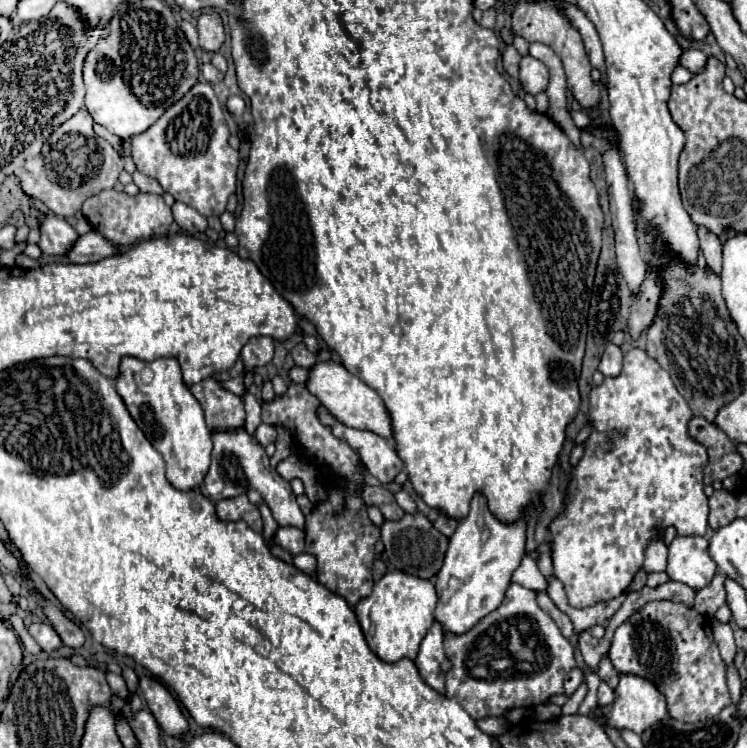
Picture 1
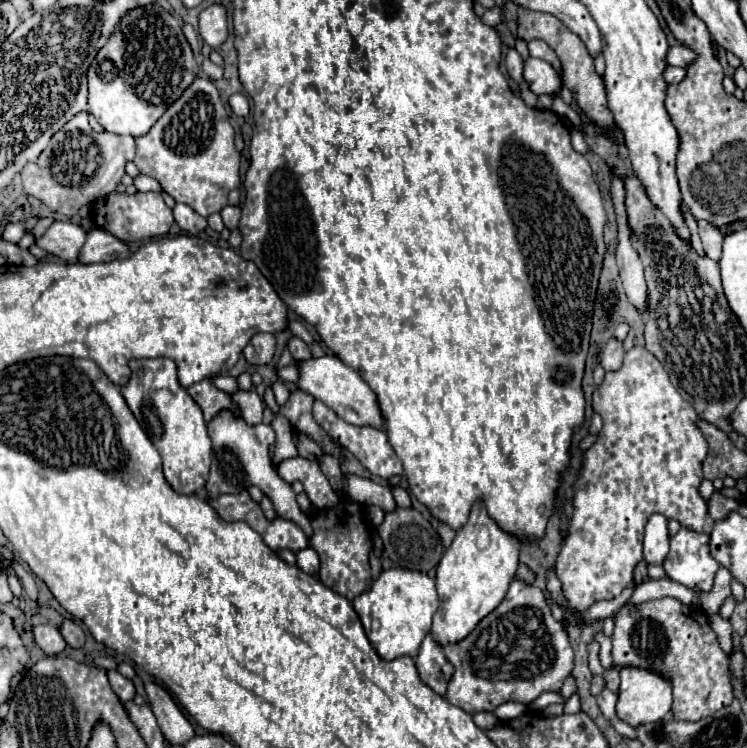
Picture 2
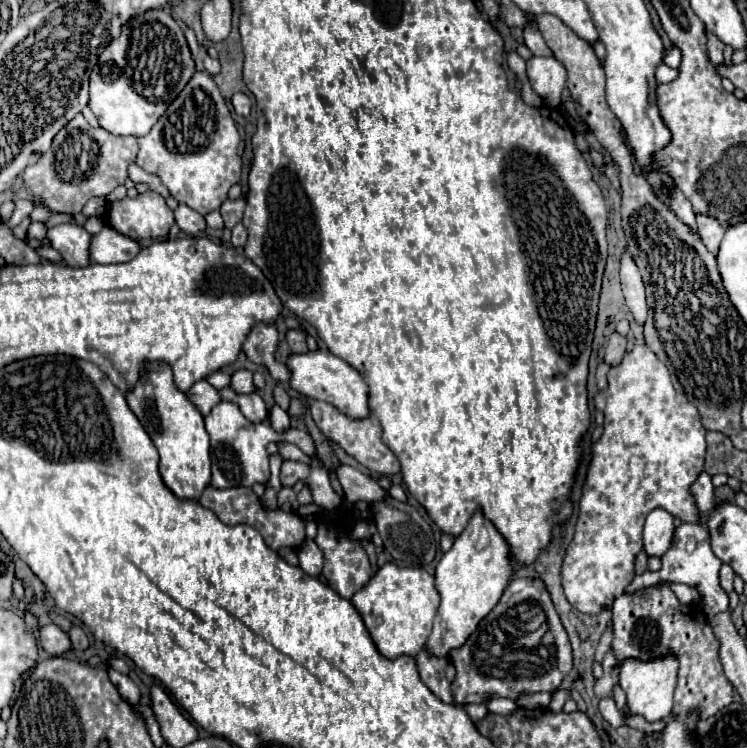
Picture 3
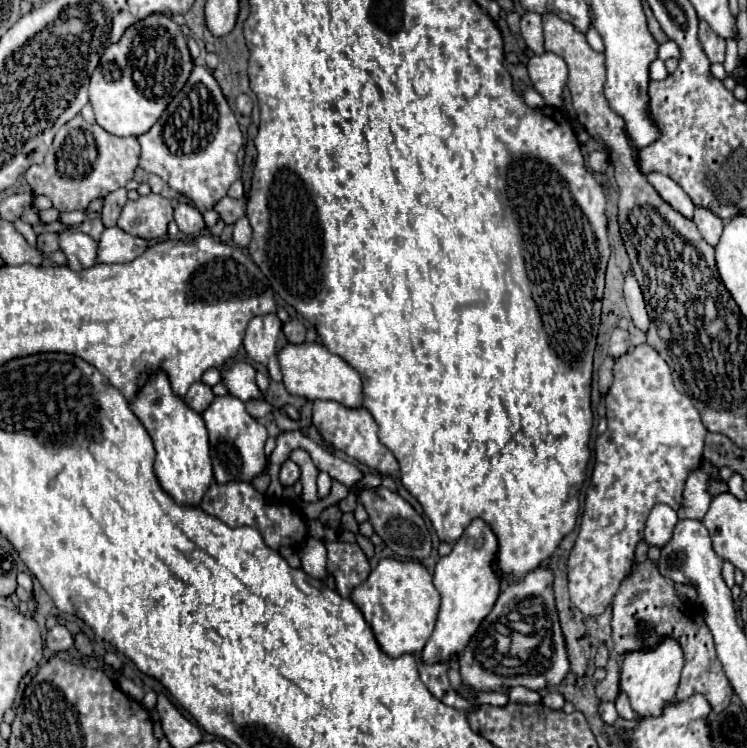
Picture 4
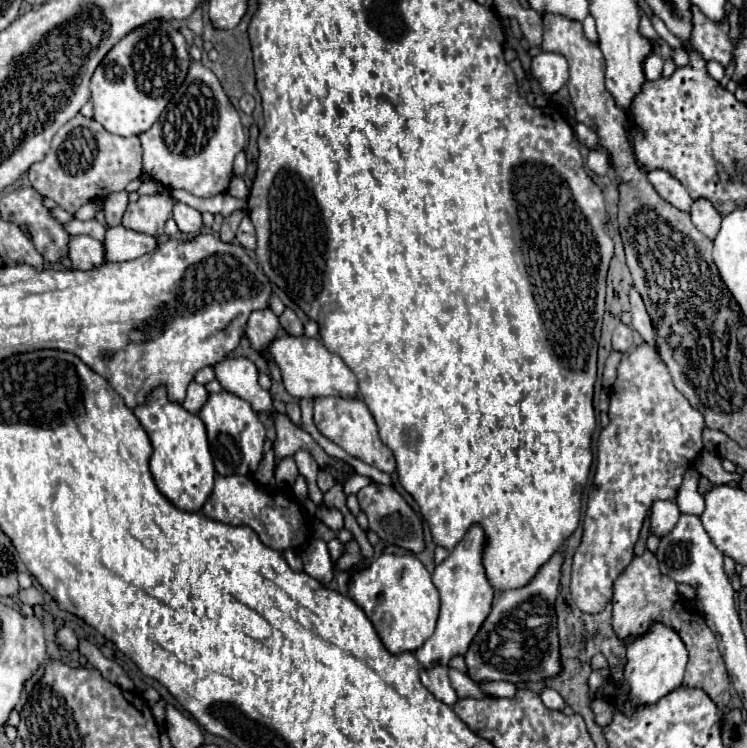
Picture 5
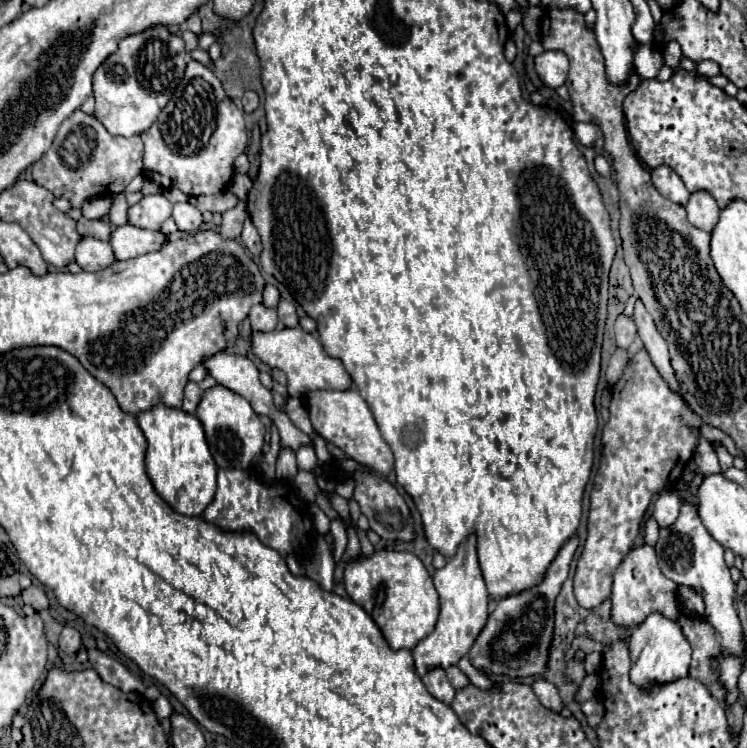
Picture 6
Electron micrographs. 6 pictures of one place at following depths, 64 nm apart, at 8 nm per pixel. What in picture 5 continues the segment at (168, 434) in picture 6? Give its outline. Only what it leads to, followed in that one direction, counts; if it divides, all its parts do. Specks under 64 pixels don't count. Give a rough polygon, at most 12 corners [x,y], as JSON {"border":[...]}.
{"border":[[154,388],[136,418],[152,442],[150,472],[180,510],[214,486],[198,414]]}

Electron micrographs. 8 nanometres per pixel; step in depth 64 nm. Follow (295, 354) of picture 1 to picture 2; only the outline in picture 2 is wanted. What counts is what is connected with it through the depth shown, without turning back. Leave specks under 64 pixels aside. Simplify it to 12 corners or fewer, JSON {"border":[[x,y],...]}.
{"border":[[290,340],[288,350],[296,362],[312,358],[304,340]]}

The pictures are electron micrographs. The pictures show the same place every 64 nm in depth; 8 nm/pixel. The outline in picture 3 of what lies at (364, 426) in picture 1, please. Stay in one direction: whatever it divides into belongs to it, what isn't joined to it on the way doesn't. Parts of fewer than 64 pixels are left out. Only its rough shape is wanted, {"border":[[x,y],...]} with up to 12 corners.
{"border":[[332,352],[292,354],[290,386],[352,420],[370,416],[366,382]]}

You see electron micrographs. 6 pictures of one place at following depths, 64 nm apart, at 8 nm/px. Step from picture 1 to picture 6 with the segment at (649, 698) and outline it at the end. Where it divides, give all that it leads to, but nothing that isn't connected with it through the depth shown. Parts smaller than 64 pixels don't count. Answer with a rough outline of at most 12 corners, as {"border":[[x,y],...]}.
{"border":[[658,612],[632,630],[630,680],[644,692],[688,676],[692,648]]}

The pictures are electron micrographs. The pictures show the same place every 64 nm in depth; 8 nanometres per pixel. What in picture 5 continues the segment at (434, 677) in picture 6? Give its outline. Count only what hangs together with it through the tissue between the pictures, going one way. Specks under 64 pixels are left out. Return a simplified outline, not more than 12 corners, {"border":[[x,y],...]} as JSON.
{"border":[[446,666],[420,670],[422,684],[444,704],[458,696],[448,680]]}

